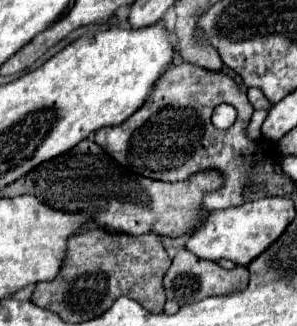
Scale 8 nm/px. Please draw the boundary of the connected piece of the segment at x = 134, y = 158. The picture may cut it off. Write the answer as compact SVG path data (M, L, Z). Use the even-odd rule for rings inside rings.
M180 64L180 66L170 66L154 84L152 92L148 94L146 102L120 126L108 126L100 128L96 132L96 144L104 148L116 162L120 162L124 168L132 168L132 172L154 178L154 180L166 180L166 182L178 182L190 178L194 172L202 172L208 168L216 168L224 174L226 182L220 190L216 190L212 196L204 196L204 208L206 210L222 210L230 206L238 206L244 202L242 192L248 182L248 172L256 160L266 158L266 142L252 142L246 136L246 126L252 116L252 104L248 102L246 94L236 86L236 82L226 76L224 72L208 72L196 64ZM218 104L232 104L238 110L238 120L234 122L232 128L228 130L218 130L210 122L212 110Z

